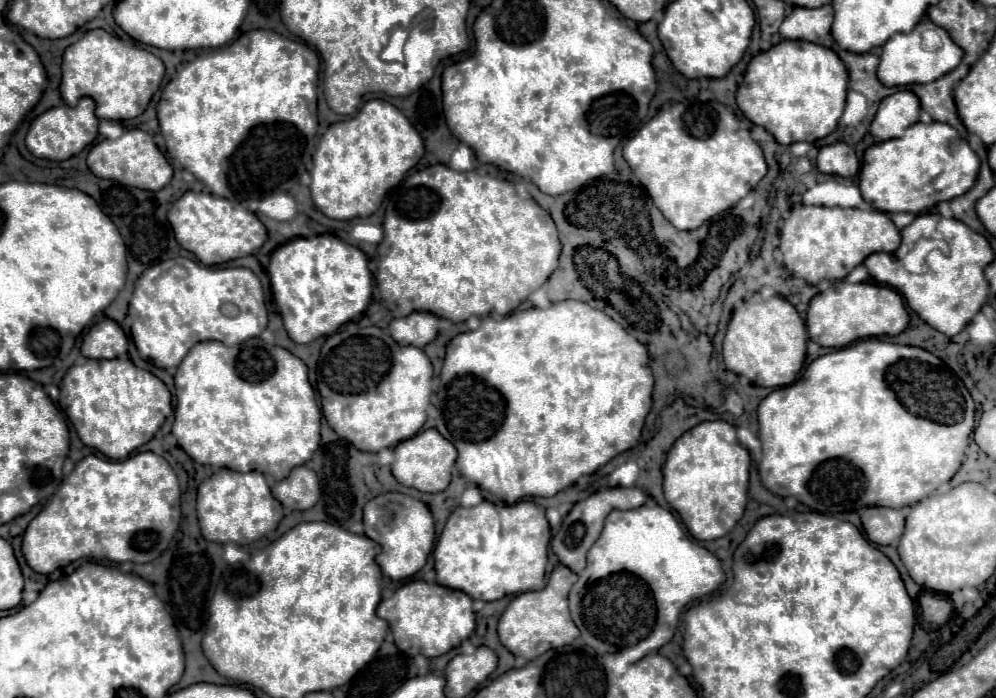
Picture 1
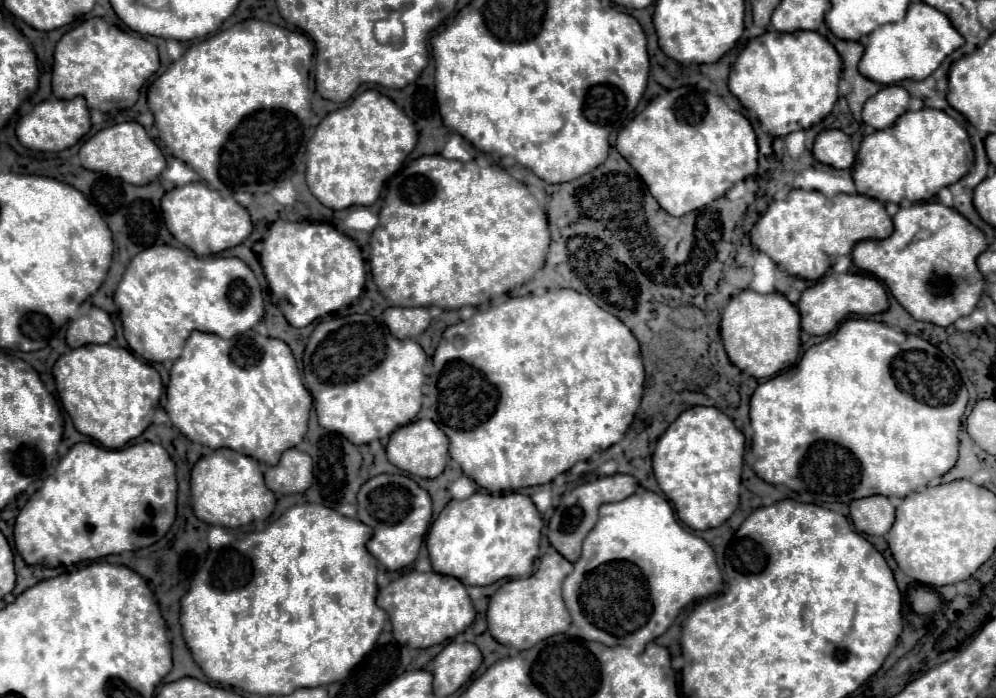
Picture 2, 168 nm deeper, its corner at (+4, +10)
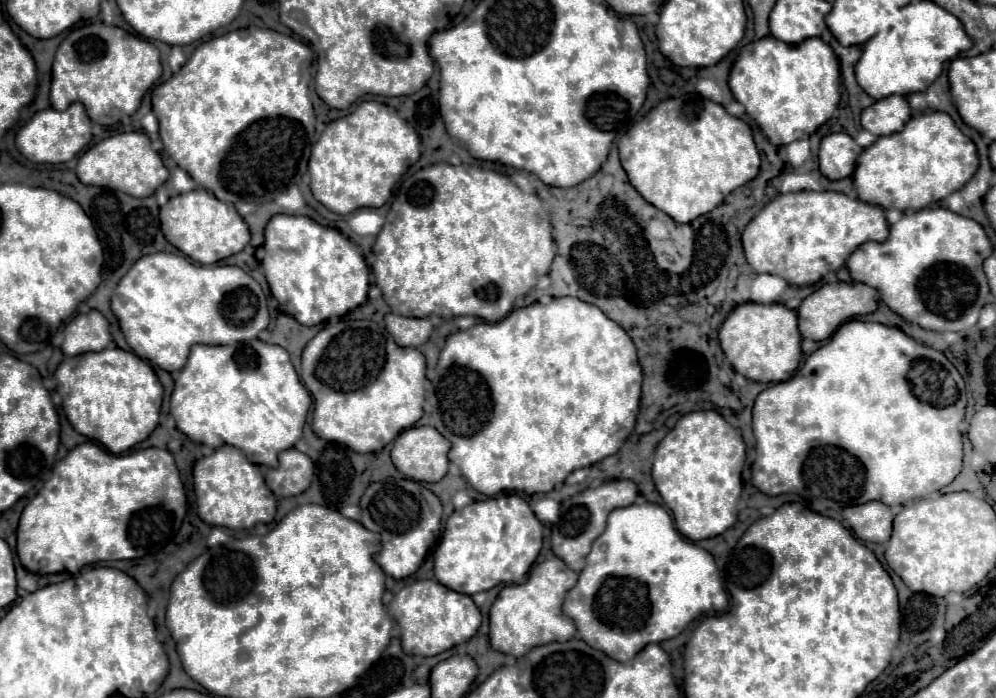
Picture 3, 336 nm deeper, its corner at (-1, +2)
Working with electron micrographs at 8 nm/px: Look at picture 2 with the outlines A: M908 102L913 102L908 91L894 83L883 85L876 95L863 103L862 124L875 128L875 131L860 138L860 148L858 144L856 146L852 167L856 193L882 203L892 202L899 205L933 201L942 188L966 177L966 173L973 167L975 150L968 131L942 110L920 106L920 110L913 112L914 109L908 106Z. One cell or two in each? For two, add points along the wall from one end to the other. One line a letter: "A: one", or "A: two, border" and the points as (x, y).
A: two, border (910, 109), (891, 126), (875, 130)

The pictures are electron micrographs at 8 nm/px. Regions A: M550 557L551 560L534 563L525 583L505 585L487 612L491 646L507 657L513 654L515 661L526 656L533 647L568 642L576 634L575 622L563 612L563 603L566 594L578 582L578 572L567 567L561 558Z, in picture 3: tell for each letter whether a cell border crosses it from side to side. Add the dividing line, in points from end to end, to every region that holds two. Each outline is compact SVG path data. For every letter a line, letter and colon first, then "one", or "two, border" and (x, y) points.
A: one

